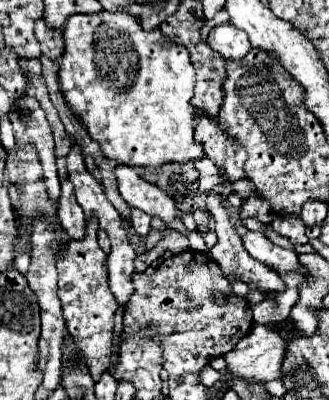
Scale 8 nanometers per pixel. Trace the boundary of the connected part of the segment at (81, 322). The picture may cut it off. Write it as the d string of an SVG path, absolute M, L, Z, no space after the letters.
M97 221L87 223L85 239L69 241L65 253L57 259L59 273L59 299L63 303L63 317L71 337L81 349L93 381L99 381L105 371L111 369L113 353L113 327L117 301L107 285L107 255L97 245Z

